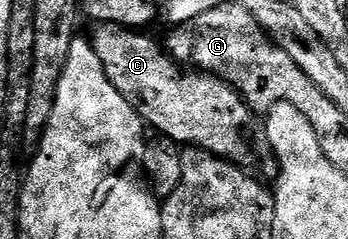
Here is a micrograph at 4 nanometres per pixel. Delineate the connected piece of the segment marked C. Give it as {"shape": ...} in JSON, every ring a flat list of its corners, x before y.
{"shape":[[100,23,94,29,89,38,97,57,101,57,101,65,105,65,105,77,133,105,148,128,156,127,160,136,177,144,199,147,227,159,260,180,276,178,279,162,266,138,261,137,260,128,258,131,251,127,247,131,253,112,234,87,208,72,181,69,167,54,164,44,150,39,142,30,112,23]]}

